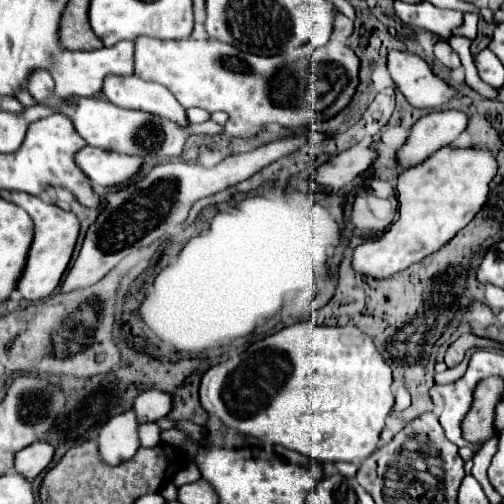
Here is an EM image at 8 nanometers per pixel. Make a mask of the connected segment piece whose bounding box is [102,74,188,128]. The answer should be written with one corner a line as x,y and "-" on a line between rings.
108,76
104,80
102,92
106,98
122,108
134,108
142,112
156,114
160,118
172,120
180,128
188,126
186,110
178,104
178,100
160,84
146,82
138,76

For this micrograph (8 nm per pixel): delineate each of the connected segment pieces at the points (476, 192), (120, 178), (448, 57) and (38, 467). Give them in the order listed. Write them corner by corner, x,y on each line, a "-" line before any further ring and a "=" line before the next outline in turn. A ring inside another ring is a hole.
440,148
428,160
398,174
398,220
382,238
366,240
352,254
352,268
362,276
392,278
408,266
440,250
462,230
486,202
488,182
494,178
496,160
488,150
=
84,146
76,154
76,164
90,178
92,184
110,188
130,180
142,168
142,158
=
446,40
434,44
434,56
436,56
436,60
438,60
440,64
444,64
444,66
448,66
448,68
452,68
452,70
456,70
456,68
460,66
458,54
452,50
452,46
450,46
=
34,442
14,456
14,472
26,480
34,480
52,460
54,448
48,442

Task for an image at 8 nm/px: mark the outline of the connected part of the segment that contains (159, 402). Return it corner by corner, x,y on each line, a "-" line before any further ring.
146,390
142,392
136,400
134,400
134,414
138,424
146,424
146,422
156,422
160,418
164,418
172,408
172,398
166,392
160,390

